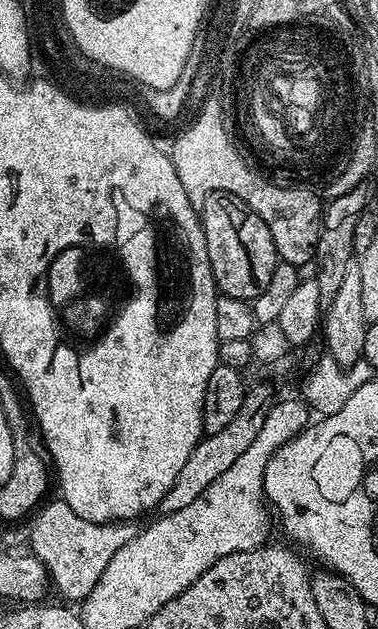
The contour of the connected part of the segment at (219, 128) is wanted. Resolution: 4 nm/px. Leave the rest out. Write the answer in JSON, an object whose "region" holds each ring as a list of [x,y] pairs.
{"region":[[[206,97],[203,105],[196,112],[201,115],[201,122],[193,118],[192,120],[197,123],[197,126],[189,122],[184,127],[185,131],[174,140],[173,150],[171,149],[175,172],[179,172],[179,180],[183,183],[183,192],[187,192],[187,196],[195,204],[200,203],[206,195],[212,194],[214,191],[226,191],[231,196],[239,196],[239,200],[243,200],[243,204],[247,204],[247,208],[251,208],[251,212],[255,212],[255,216],[259,216],[259,220],[263,220],[263,224],[267,224],[267,228],[271,232],[271,240],[275,240],[275,248],[280,261],[298,268],[304,268],[308,262],[310,265],[314,261],[319,244],[322,199],[312,189],[306,188],[304,185],[301,185],[302,187],[280,186],[279,183],[264,178],[259,171],[252,170],[245,163],[244,156],[237,151],[237,146],[233,143],[232,136],[229,135],[227,118],[217,118],[217,102],[212,102],[210,98]]]}

